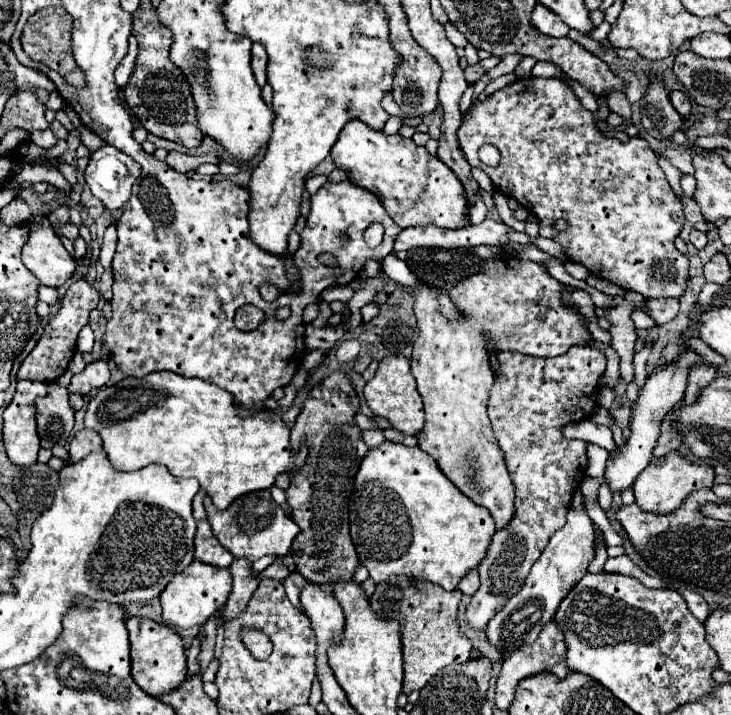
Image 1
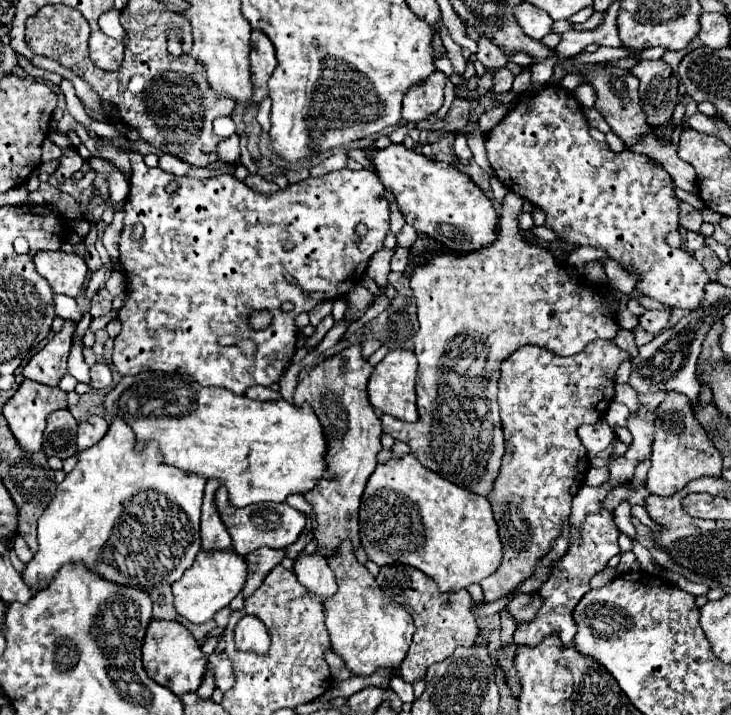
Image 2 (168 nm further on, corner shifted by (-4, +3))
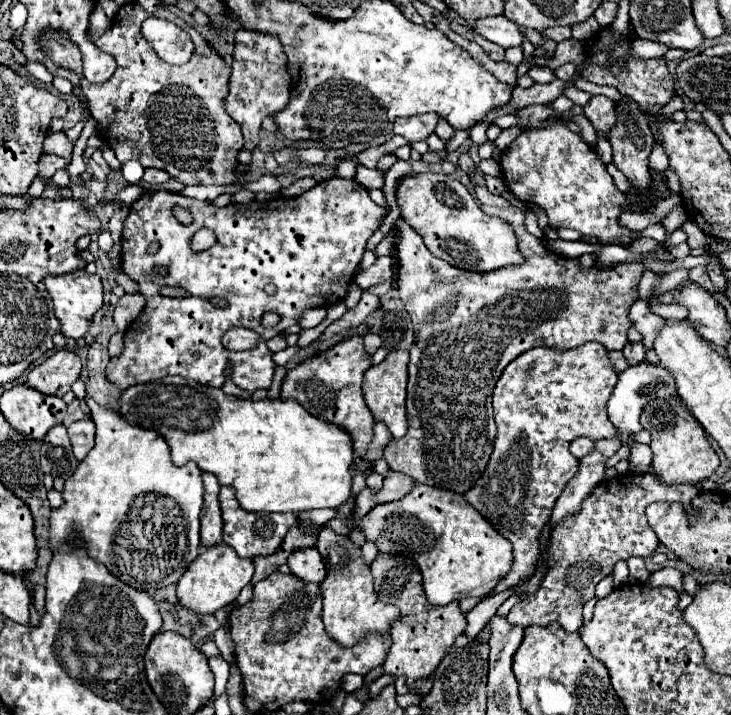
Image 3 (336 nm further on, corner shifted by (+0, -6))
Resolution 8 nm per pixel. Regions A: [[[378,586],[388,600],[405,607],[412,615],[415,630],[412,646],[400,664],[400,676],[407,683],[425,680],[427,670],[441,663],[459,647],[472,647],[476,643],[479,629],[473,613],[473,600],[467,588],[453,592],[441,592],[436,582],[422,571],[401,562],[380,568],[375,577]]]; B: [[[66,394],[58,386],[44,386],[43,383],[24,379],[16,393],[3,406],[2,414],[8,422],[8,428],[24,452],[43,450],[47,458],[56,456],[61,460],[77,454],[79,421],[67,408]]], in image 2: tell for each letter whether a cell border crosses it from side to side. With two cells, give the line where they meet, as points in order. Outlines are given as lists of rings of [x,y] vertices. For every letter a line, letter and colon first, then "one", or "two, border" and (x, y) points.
A: one
B: two, border (66, 408), (57, 408), (45, 419), (46, 424), (41, 443), (42, 449)

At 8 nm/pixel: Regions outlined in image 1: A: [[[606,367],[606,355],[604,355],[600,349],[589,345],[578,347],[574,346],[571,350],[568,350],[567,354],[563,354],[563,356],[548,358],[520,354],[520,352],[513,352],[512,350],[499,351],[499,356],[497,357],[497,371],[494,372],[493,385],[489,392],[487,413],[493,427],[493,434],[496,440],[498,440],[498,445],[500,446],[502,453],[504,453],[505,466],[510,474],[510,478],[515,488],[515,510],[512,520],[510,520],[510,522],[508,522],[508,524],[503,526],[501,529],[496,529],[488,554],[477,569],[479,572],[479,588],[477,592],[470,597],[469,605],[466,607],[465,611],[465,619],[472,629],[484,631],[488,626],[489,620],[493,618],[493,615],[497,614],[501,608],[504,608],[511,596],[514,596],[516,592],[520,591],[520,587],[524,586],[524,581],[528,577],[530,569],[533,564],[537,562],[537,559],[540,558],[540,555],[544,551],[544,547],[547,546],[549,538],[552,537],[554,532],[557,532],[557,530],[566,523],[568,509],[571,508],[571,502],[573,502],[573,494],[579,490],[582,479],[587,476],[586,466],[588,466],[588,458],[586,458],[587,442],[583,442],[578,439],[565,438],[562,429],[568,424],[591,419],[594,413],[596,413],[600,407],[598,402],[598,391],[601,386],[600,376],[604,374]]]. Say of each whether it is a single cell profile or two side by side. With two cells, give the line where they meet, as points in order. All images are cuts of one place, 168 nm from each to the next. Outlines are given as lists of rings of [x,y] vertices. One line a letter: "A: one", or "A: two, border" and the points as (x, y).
A: one

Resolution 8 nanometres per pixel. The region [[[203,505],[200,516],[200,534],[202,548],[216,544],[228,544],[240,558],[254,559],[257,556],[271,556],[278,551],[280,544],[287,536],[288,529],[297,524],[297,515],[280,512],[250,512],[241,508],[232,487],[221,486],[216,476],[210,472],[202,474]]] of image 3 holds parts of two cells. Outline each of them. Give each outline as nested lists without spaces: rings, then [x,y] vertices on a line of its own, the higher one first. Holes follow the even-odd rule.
[[[210,472],[202,474],[203,481],[203,505],[200,516],[200,534],[202,548],[223,543],[223,519],[219,493],[221,484],[216,476]]]
[[[221,486],[219,502],[223,519],[223,543],[232,547],[240,558],[254,559],[257,556],[271,556],[280,548],[284,537],[287,536],[288,529],[292,529],[297,524],[298,517],[294,513],[244,510],[236,497],[236,491],[229,486]]]

